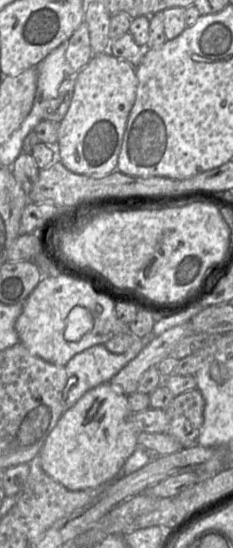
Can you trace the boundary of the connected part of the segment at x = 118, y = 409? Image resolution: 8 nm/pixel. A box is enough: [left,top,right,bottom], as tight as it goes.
[39,383,139,491]

